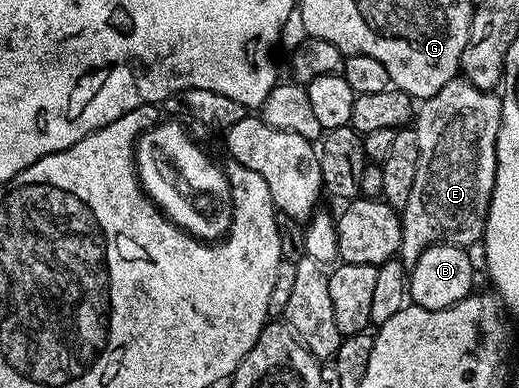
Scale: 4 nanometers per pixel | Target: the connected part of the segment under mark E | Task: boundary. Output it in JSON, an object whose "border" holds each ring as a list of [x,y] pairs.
{"border":[[[462,77],[451,79],[444,87],[437,89],[437,93],[433,97],[422,100],[418,104],[417,114],[413,119],[413,130],[417,133],[417,149],[419,150],[417,178],[413,181],[413,193],[409,193],[409,201],[401,208],[403,228],[401,229],[398,258],[403,260],[404,267],[410,269],[417,261],[417,257],[421,257],[421,253],[425,253],[425,249],[429,249],[435,243],[453,243],[467,249],[470,248],[470,243],[478,244],[482,240],[485,221],[489,213],[489,201],[493,197],[493,181],[497,177],[497,129],[501,129],[502,104],[502,98],[495,91],[477,89],[469,80]]]}

